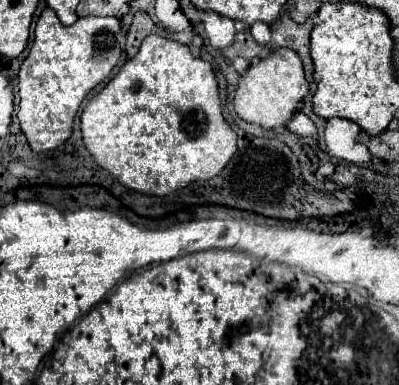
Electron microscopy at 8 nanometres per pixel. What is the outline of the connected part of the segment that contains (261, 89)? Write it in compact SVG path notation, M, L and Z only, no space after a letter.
M277 48L269 56L253 62L239 78L233 108L239 118L245 122L259 124L263 128L283 128L293 112L299 110L303 96L307 94L309 84L303 74L303 64L291 48Z

